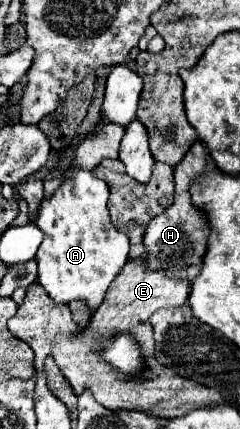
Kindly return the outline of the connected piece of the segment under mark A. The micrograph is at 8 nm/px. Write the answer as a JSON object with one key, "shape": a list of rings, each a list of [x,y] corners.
{"shape":[[[89,171],[69,175],[63,185],[43,201],[35,225],[45,233],[37,251],[39,277],[37,281],[53,297],[53,301],[83,299],[93,315],[103,301],[109,283],[119,275],[129,261],[129,239],[115,229],[109,217],[109,187]]]}

